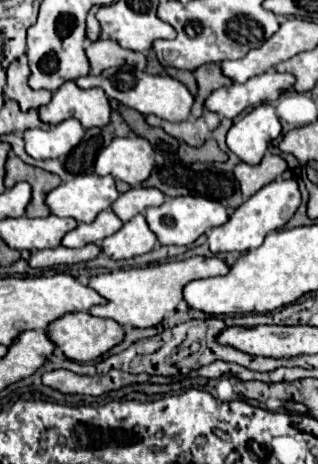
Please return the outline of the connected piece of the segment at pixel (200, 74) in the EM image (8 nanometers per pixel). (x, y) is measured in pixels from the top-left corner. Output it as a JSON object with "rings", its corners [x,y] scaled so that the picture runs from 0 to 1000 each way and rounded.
{"rings":[[[642,138],[629,147],[610,151],[616,159],[616,177],[623,177],[623,203],[610,211],[610,228],[604,228],[604,250],[629,254],[635,250],[635,228],[642,216],[654,211],[654,203],[692,185],[723,185],[730,172],[711,168],[692,151],[686,138]]]}

